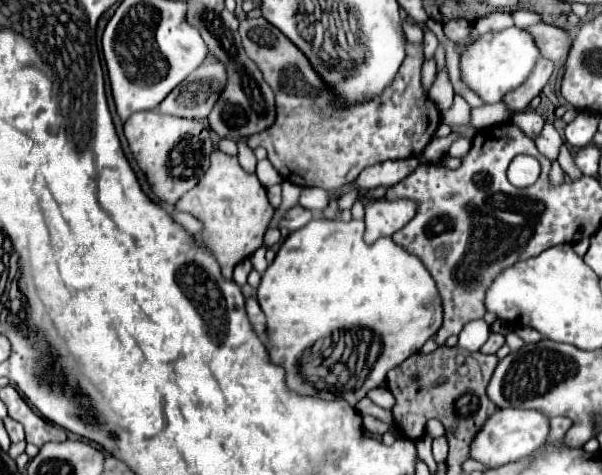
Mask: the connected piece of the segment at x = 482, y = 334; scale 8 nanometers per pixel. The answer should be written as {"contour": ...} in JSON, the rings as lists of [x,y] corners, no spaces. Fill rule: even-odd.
{"contour":[[[483,319],[471,321],[463,327],[463,331],[459,333],[459,347],[467,349],[467,351],[479,351],[481,345],[487,341],[489,337],[489,325]]]}

